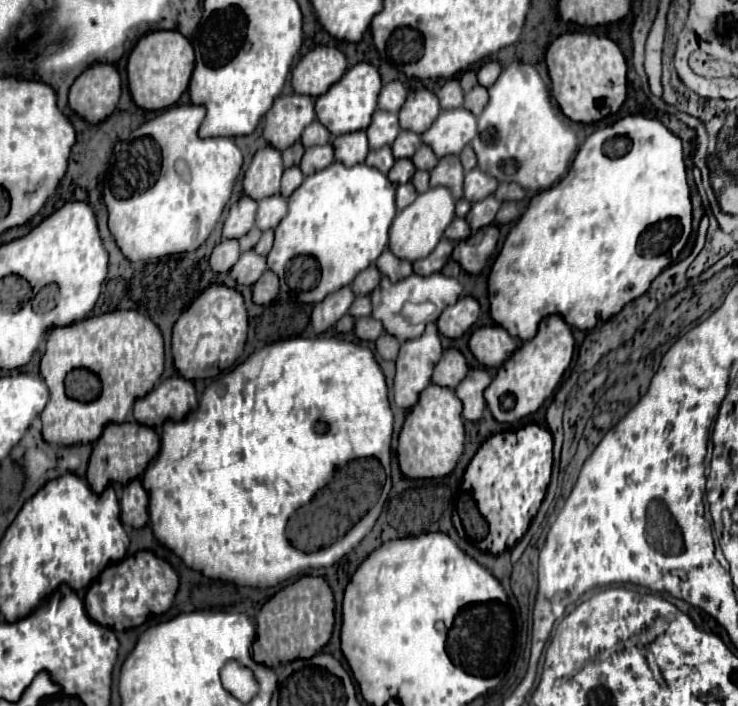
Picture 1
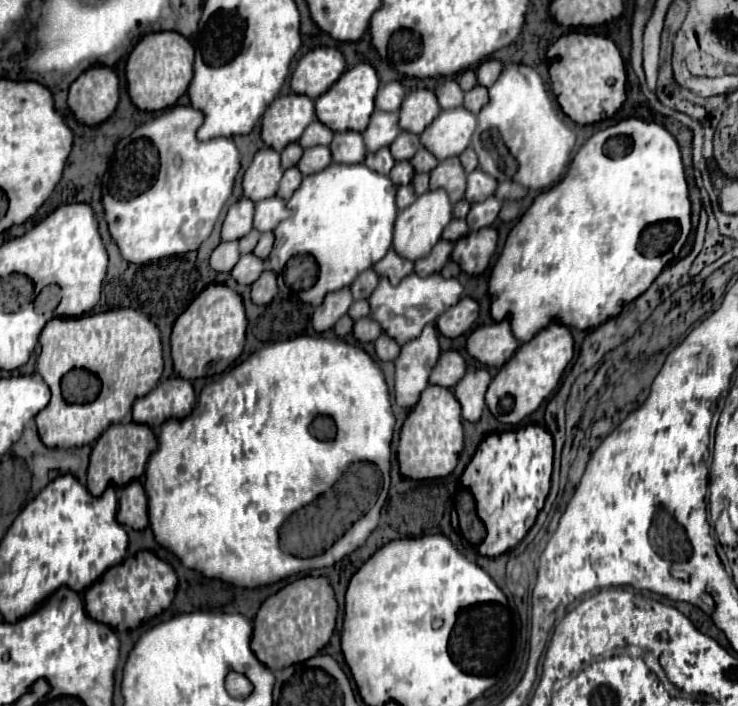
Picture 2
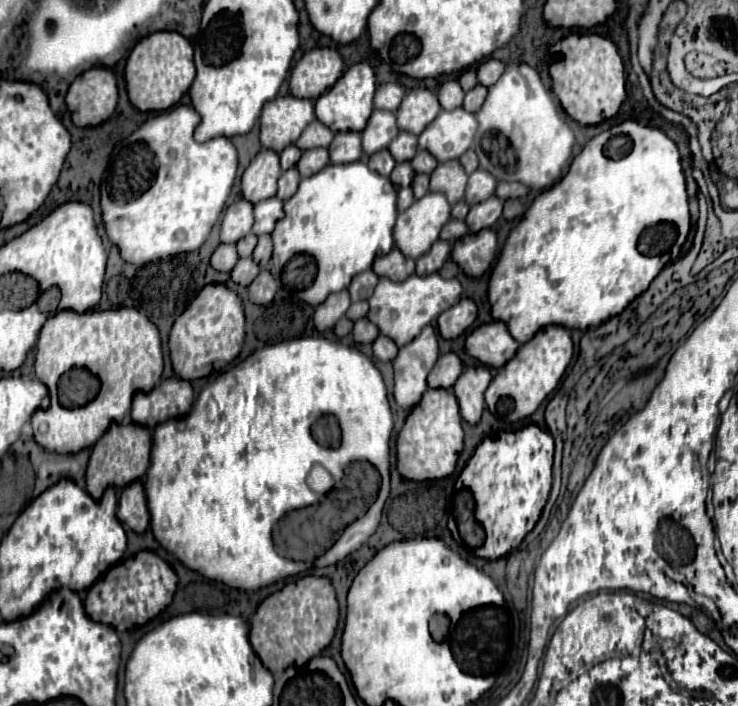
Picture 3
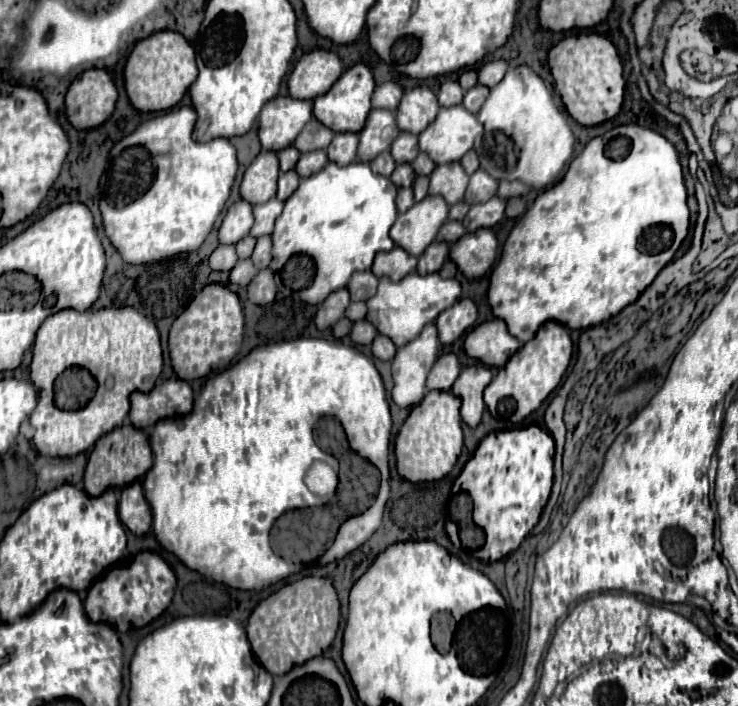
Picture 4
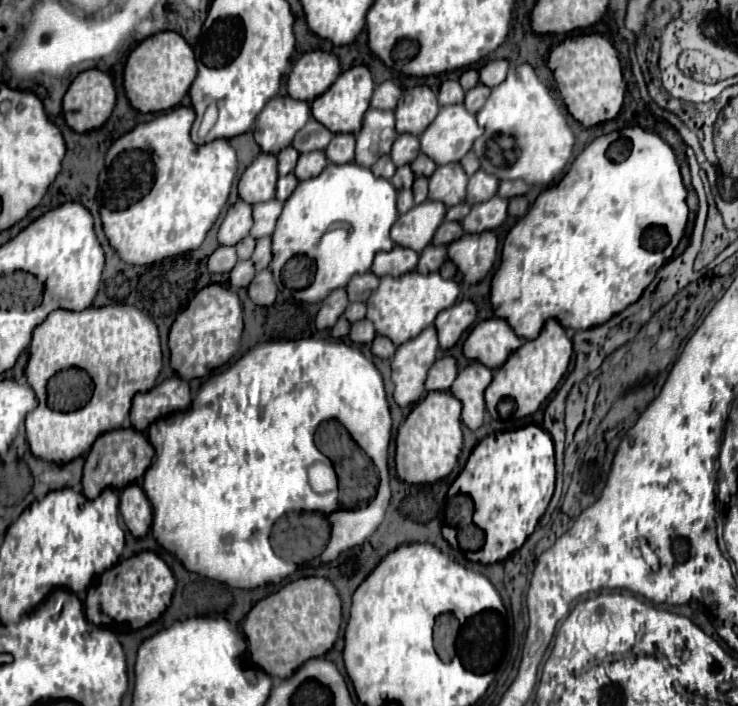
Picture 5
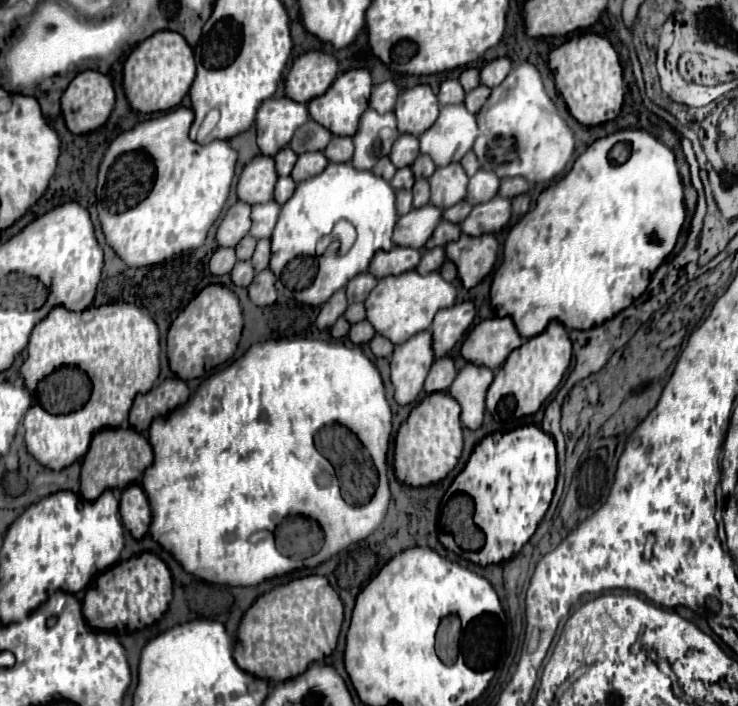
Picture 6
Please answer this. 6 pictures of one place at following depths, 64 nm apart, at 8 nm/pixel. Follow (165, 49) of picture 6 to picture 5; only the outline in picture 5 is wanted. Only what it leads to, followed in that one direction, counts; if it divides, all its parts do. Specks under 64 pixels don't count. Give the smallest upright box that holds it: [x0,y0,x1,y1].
[124,32,196,112]

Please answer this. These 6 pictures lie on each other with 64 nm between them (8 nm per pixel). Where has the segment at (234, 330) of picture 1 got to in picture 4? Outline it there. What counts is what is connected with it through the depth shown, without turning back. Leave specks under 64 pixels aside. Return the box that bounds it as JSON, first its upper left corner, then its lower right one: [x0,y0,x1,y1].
[170,284,244,380]

